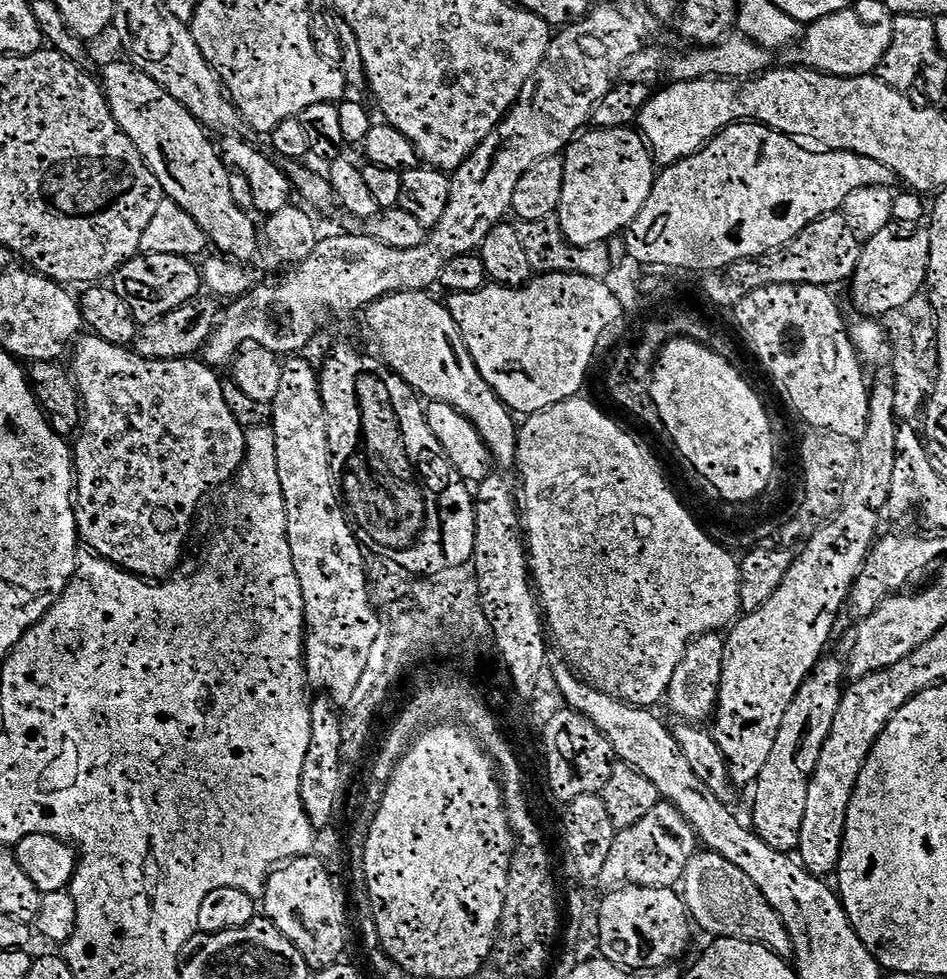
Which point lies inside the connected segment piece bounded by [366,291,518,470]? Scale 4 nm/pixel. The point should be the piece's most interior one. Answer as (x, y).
(419, 340)

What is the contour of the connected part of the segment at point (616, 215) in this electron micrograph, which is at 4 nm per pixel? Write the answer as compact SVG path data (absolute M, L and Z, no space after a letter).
M631 127L585 131L568 145L562 159L564 177L558 219L562 234L571 244L579 248L604 244L611 236L632 227L658 175L649 145L639 131Z

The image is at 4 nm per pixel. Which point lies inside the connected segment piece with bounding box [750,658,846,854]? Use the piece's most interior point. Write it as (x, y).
(780, 804)

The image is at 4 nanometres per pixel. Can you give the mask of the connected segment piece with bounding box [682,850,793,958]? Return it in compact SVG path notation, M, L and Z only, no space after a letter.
M698 850L692 855L690 862L686 862L682 895L691 923L698 928L704 925L704 868L728 868L724 872L724 880L718 890L720 926L726 926L725 939L745 940L751 944L760 944L774 954L785 958L791 957L793 955L792 939L782 918L774 910L774 906L770 906L770 902L766 902L762 890L758 890L758 886L754 886L754 882L750 882L750 878L746 878L746 874L742 874L742 870L738 870L738 866L734 866L734 862L726 862L726 858L722 858L716 852Z

